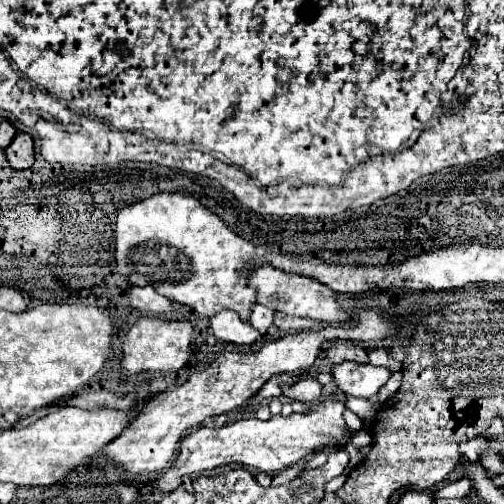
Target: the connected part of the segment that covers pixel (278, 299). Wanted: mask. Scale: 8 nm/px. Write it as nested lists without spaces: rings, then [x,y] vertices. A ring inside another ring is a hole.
[[[250,265],[246,269],[246,275],[248,275],[248,285],[256,289],[256,301],[274,311],[282,311],[294,317],[310,317],[324,323],[344,323],[350,319],[350,315],[338,307],[334,291],[316,279],[296,273],[286,273],[272,265]]]

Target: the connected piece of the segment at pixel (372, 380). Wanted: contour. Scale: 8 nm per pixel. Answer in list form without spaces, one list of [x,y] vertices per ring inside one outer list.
[[[350,361],[334,365],[332,375],[338,389],[364,399],[376,399],[380,387],[390,379],[390,371],[386,367],[374,367],[370,363],[358,365]]]

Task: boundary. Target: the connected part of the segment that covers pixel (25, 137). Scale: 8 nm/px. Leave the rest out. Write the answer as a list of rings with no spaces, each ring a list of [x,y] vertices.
[[[18,131],[14,143],[10,143],[4,153],[12,169],[28,169],[34,163],[34,141],[28,133]]]

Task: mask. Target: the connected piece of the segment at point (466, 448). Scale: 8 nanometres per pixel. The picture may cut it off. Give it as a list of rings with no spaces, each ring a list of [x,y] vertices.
[[[478,437],[460,445],[460,455],[467,461],[473,462],[481,452],[488,450],[488,440],[485,437]]]

